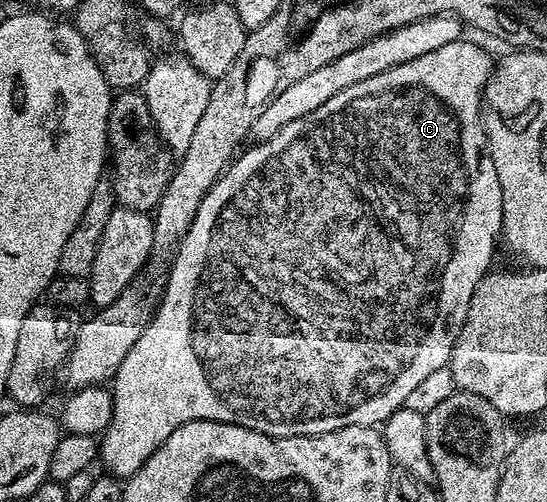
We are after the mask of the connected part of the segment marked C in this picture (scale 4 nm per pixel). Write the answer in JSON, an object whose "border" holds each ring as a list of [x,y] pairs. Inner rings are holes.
{"border":[[[460,38],[454,43],[440,45],[440,49],[432,49],[432,53],[424,53],[424,57],[404,61],[404,65],[396,65],[384,73],[376,73],[372,77],[368,77],[368,81],[348,85],[348,89],[336,93],[336,97],[328,97],[328,101],[324,101],[324,105],[320,105],[320,109],[316,109],[296,121],[288,121],[288,125],[284,125],[284,129],[277,131],[272,138],[255,142],[253,144],[255,147],[248,148],[249,146],[247,146],[233,160],[232,165],[226,168],[225,173],[214,182],[212,189],[204,197],[188,233],[173,252],[172,262],[169,264],[168,274],[164,279],[166,292],[162,295],[162,303],[160,299],[154,316],[150,318],[150,324],[144,329],[140,341],[136,341],[136,345],[132,345],[132,349],[128,349],[128,357],[124,357],[124,361],[120,361],[120,369],[114,374],[112,380],[113,417],[100,436],[100,463],[101,466],[104,465],[110,470],[107,472],[111,476],[122,481],[129,479],[140,469],[140,465],[144,465],[144,461],[148,461],[148,457],[152,457],[152,453],[156,453],[156,449],[160,449],[160,445],[164,445],[164,441],[168,441],[168,437],[172,437],[172,433],[176,433],[176,429],[180,429],[180,425],[197,419],[207,419],[217,423],[235,423],[265,435],[277,435],[280,439],[289,435],[319,435],[336,429],[344,429],[348,425],[357,423],[361,427],[382,425],[392,413],[396,413],[406,406],[408,393],[412,393],[412,389],[416,389],[416,385],[420,385],[420,381],[424,381],[424,377],[429,377],[432,373],[436,373],[436,369],[449,364],[450,354],[456,345],[456,337],[468,317],[468,305],[472,301],[472,293],[476,289],[476,285],[480,285],[482,278],[491,270],[490,262],[494,259],[494,238],[502,235],[500,177],[496,177],[496,165],[492,165],[484,126],[484,92],[486,83],[490,80],[492,58],[490,59],[489,53],[484,48],[466,42],[465,38]]]}

